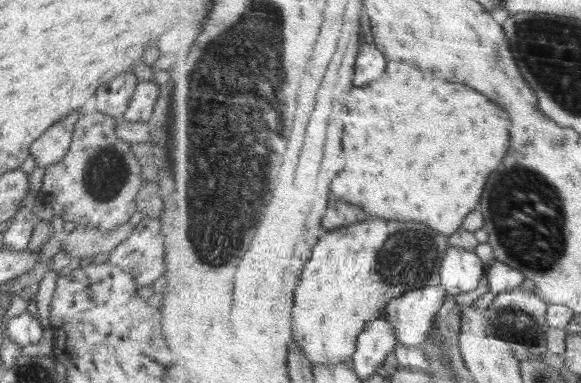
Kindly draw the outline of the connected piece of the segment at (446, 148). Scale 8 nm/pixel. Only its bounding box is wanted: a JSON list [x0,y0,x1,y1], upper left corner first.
[334,61,510,235]

